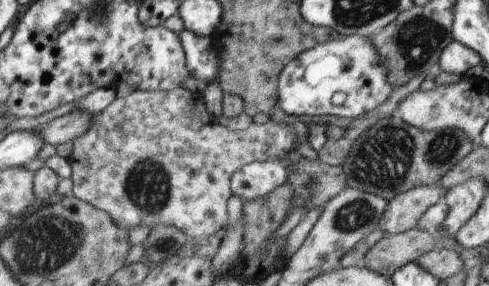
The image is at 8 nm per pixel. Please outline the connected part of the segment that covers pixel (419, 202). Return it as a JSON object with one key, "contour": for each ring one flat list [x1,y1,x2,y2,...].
{"contour":[[438,182,431,186,406,189,387,202,387,209,377,227,389,236,415,228,423,212,443,199,445,194]]}

